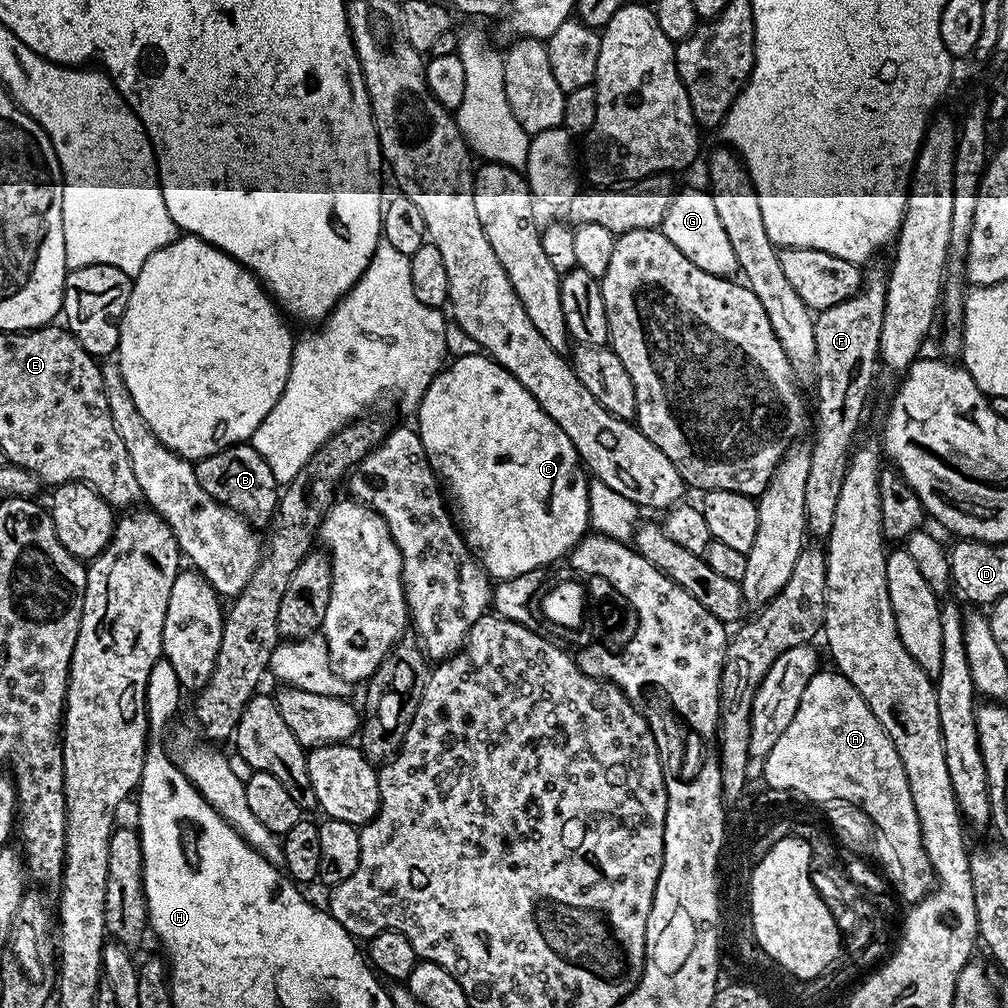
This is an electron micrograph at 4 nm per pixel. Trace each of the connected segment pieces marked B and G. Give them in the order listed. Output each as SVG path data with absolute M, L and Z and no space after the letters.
M251 443L235 444L233 448L224 448L218 454L195 461L198 486L210 494L220 504L239 512L253 526L267 525L278 511L278 483L266 459Z
M684 188L675 193L670 202L670 210L666 210L666 218L661 222L659 231L663 232L694 266L706 270L715 276L737 275L736 255L730 247L730 238L726 238L726 230L718 218L718 209L714 206L711 191L700 188Z

